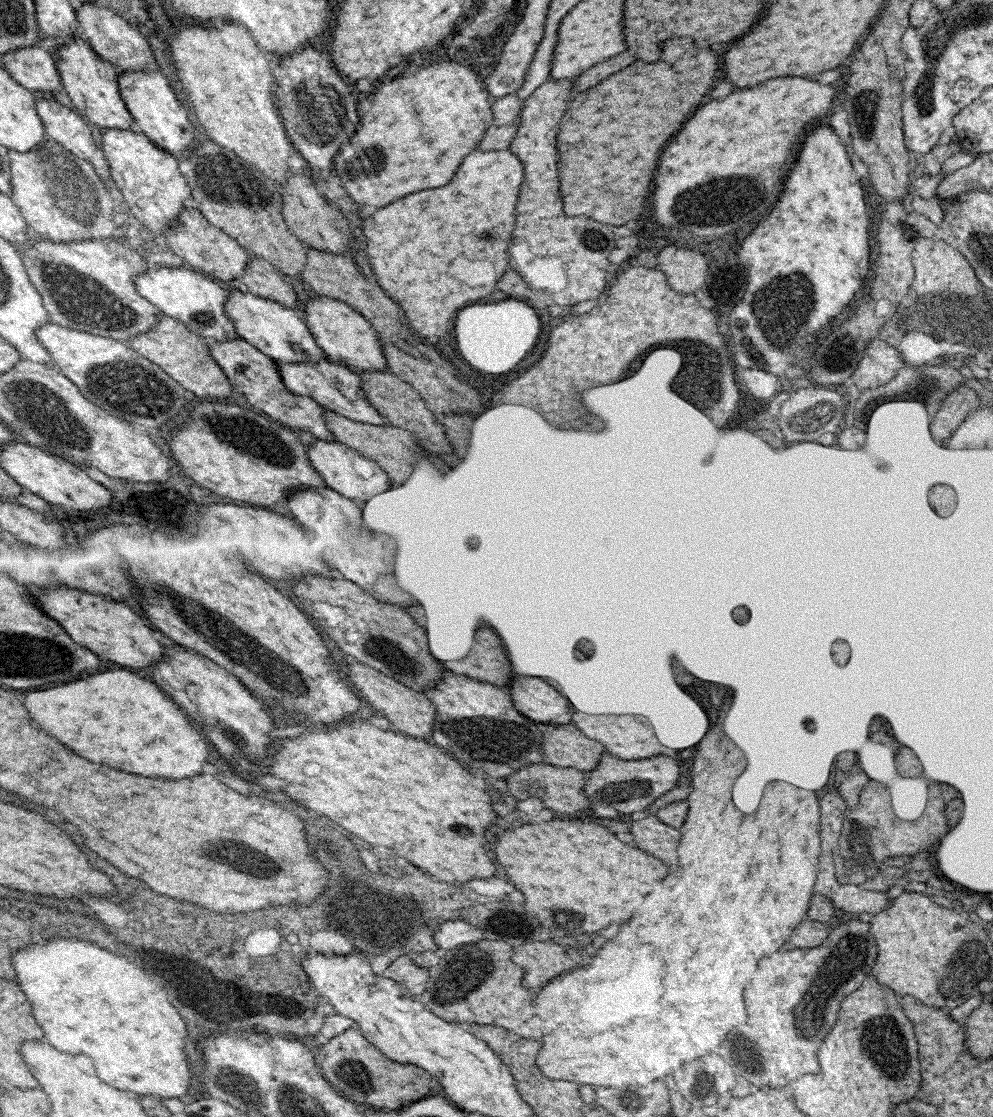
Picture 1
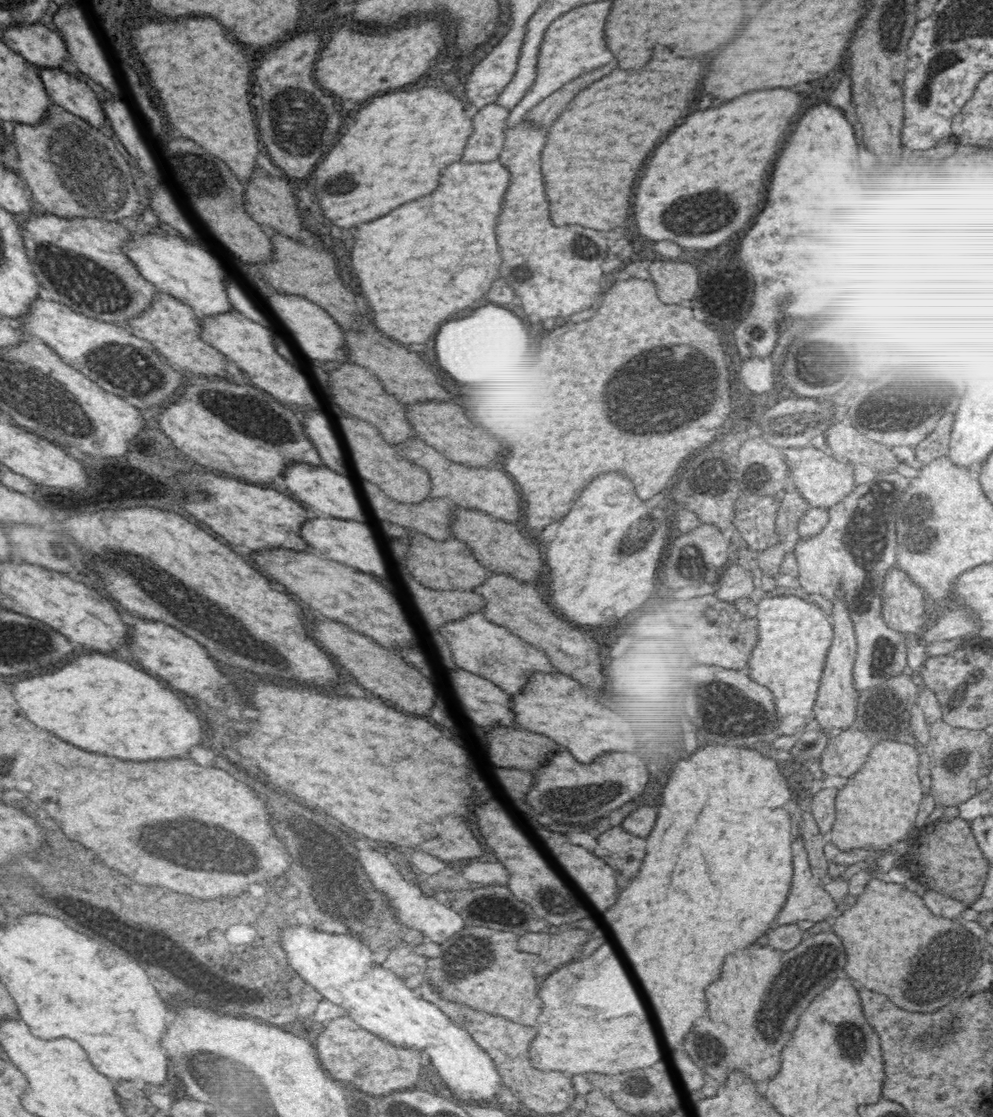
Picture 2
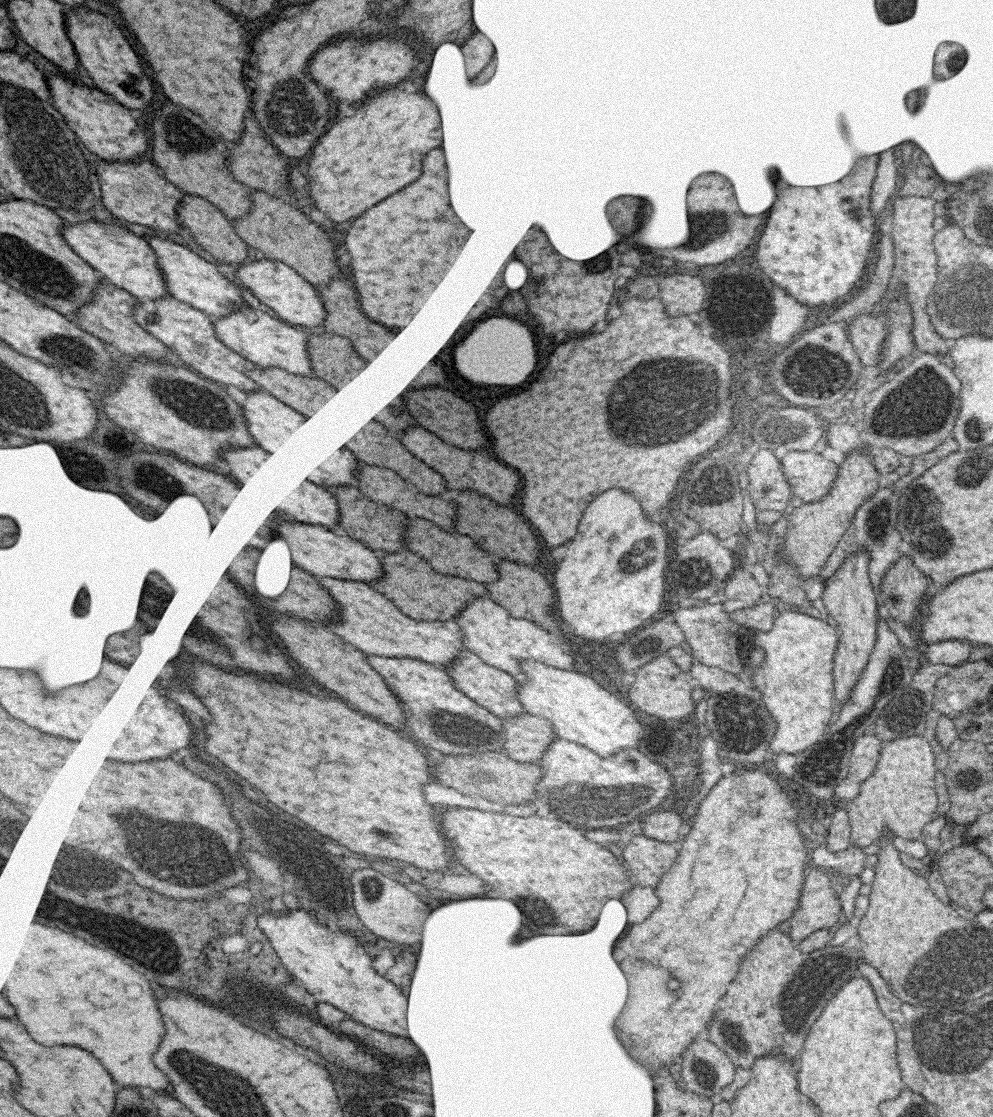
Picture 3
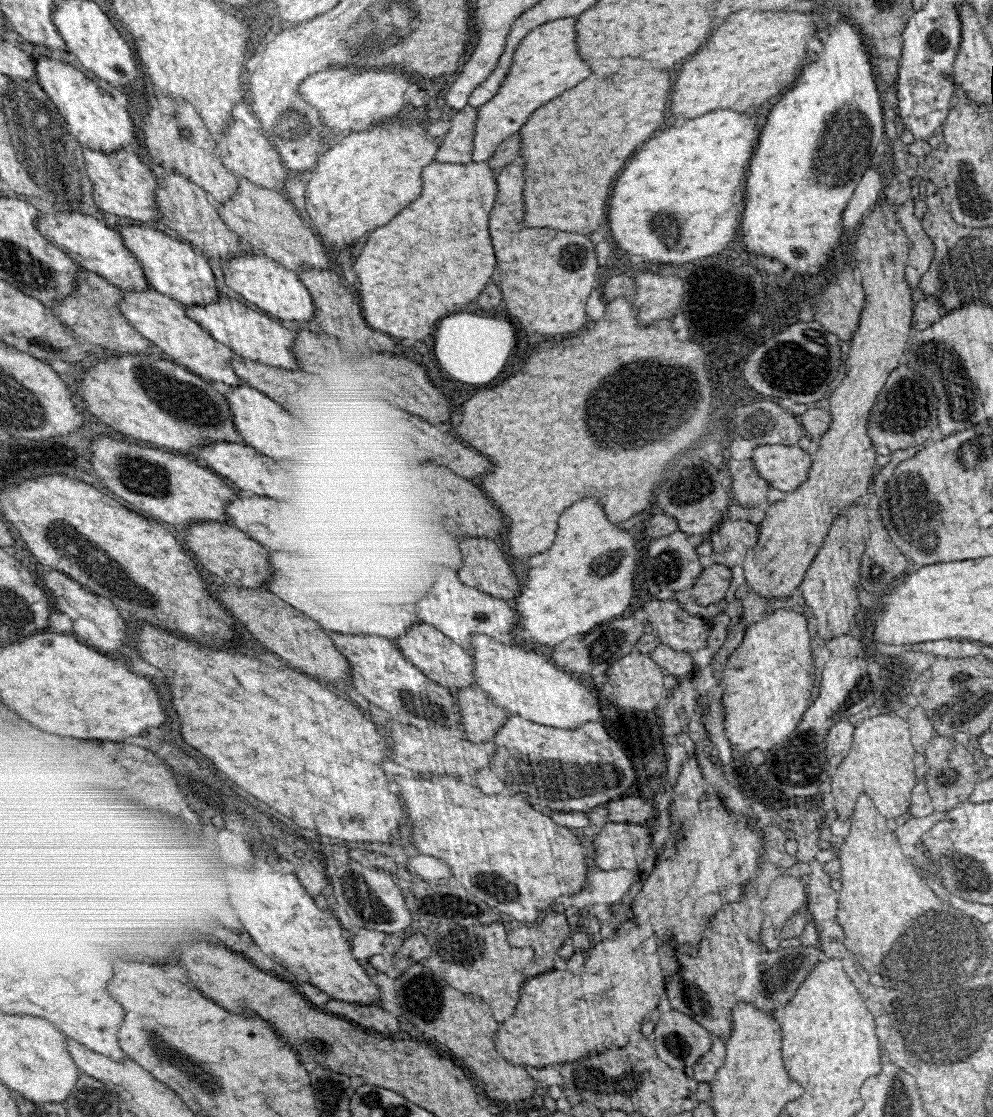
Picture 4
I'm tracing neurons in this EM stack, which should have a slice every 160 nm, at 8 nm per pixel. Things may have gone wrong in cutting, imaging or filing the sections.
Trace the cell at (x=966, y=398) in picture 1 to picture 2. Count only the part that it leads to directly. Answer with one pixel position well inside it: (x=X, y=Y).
(x=937, y=445)

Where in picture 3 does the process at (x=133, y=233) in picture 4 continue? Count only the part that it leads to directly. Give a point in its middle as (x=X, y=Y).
(x=188, y=277)

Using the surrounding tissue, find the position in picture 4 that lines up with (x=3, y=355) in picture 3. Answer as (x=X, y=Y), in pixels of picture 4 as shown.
(x=14, y=363)

